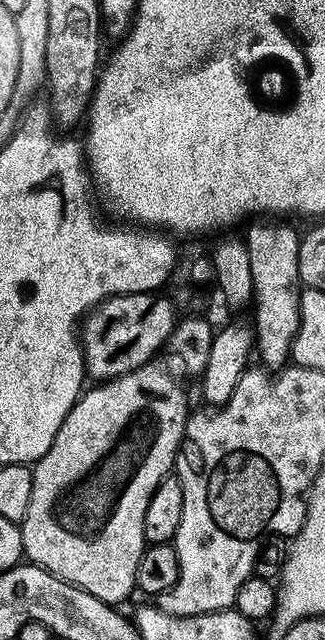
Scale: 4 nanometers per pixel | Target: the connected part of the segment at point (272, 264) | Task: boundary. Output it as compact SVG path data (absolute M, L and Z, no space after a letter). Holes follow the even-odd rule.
M262 218L251 223L249 225L251 228L246 234L244 233L254 283L252 327L256 339L256 356L257 358L259 356L263 360L259 361L270 370L281 370L291 363L294 339L300 326L300 298L304 291L298 257L300 232L290 224L293 223L279 222L274 218ZM278 292L282 295L282 328L274 328L274 311L278 308Z

